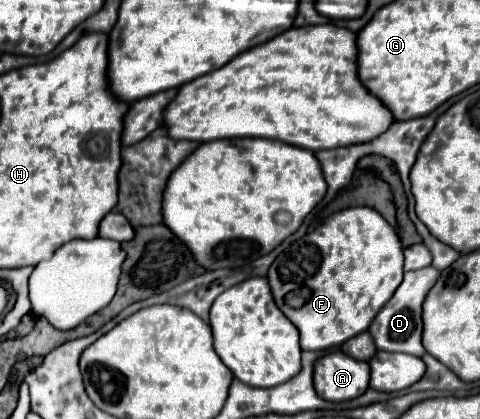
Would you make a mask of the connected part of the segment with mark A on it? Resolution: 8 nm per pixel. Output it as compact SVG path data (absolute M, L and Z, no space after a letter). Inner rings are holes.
M329 352L315 362L313 382L323 400L353 400L369 388L369 364L343 352Z

